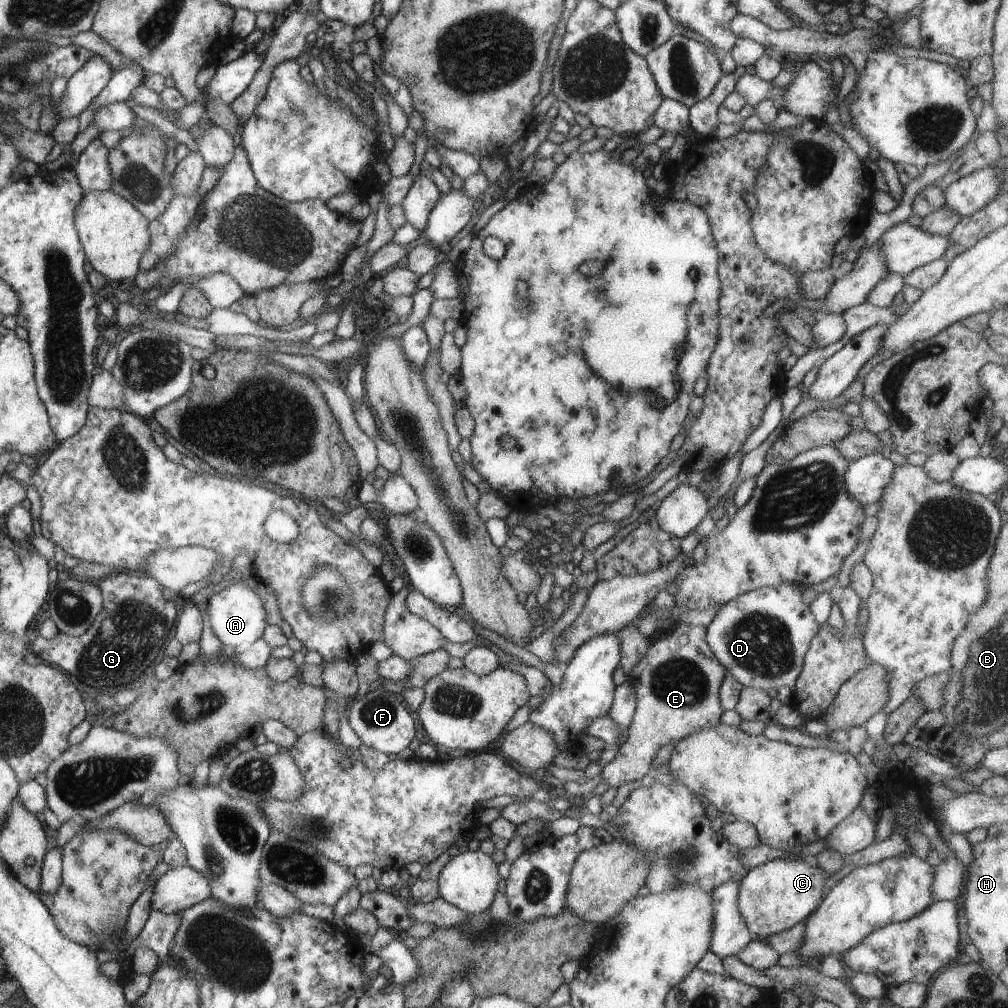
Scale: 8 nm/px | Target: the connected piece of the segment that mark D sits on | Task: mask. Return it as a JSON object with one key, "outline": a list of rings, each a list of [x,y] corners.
{"outline":[[[790,582],[778,586],[763,587],[734,598],[722,605],[714,620],[706,628],[707,642],[715,658],[736,678],[743,687],[760,690],[779,689],[784,686],[793,689],[803,666],[804,656],[818,634],[820,624],[816,621],[810,604],[802,599],[803,587]]]}

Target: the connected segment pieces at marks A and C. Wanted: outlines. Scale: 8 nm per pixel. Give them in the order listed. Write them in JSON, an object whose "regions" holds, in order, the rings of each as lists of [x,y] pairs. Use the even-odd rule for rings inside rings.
{"regions":[[[[244,581],[219,587],[217,593],[208,598],[204,608],[214,636],[224,647],[232,650],[252,645],[263,637],[264,630],[269,626],[266,622],[266,610],[264,610],[262,598],[256,594],[254,587]]],[[[782,858],[760,864],[740,881],[738,910],[754,938],[765,939],[807,920],[822,902],[827,874],[811,859]]]]}

